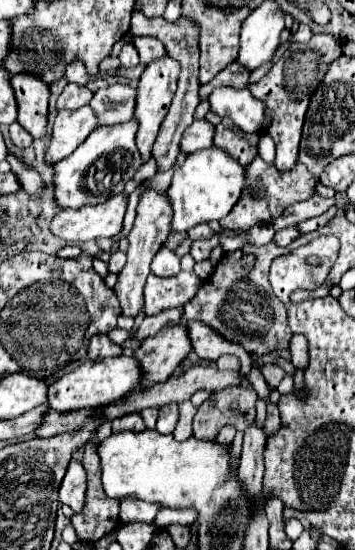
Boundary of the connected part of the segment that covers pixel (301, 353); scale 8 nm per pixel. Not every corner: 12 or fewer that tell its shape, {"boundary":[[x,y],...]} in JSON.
{"boundary":[[295,336],[291,340],[291,362],[297,370],[309,364],[307,348],[295,348]]}

